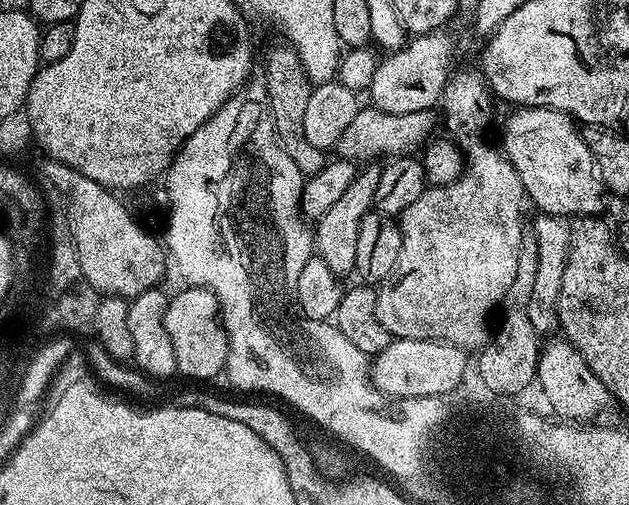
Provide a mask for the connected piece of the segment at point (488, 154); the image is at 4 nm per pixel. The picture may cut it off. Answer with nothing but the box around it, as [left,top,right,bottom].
[377,69,526,352]

